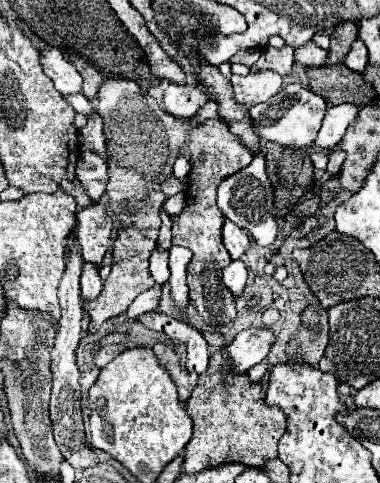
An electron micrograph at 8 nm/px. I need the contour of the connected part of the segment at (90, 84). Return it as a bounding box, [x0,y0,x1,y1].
[73,55,103,101]

